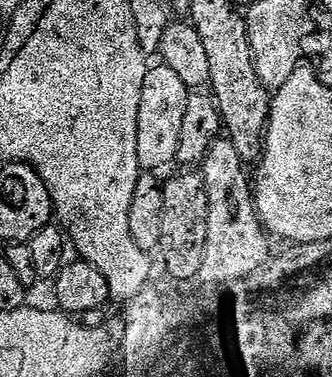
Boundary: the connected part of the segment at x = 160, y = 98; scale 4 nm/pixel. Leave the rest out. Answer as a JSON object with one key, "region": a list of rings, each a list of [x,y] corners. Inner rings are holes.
{"region":[[[165,65],[149,66],[138,109],[138,161],[141,172],[160,173],[167,163],[177,162],[176,154],[189,94],[190,88],[173,69]]]}

